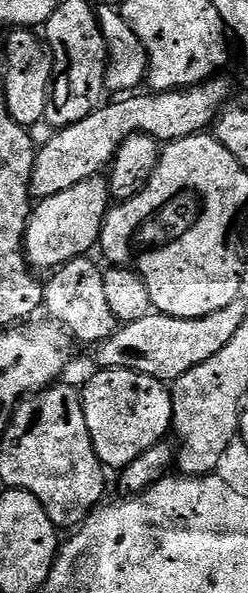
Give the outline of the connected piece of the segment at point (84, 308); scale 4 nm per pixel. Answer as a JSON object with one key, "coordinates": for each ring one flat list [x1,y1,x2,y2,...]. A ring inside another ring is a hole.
{"coordinates":[[84,257,82,259,74,259,58,268,50,276,51,280,46,280,43,288,43,307,48,311,50,318,55,321,61,321,62,326,71,332,76,340,79,339,83,343,91,343,90,345,98,345,104,339,108,339,113,332,117,330,117,320,113,309,109,309,109,301,105,298,105,281,103,280,104,272,99,271,99,267,94,263,94,258]]}

